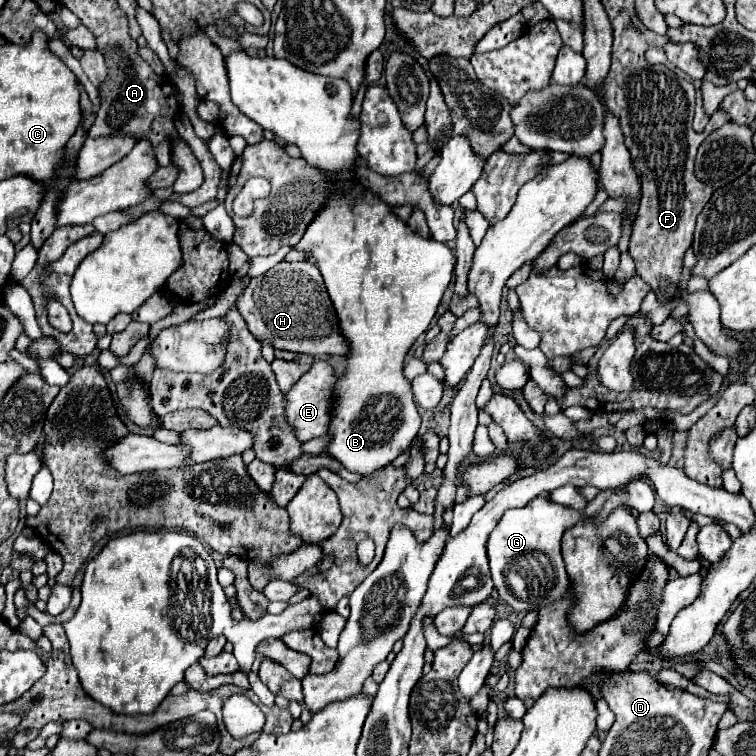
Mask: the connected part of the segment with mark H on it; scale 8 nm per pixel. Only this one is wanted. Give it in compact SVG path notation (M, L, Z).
M280 262L266 274L252 278L236 300L236 306L260 344L270 344L276 350L310 352L312 356L346 354L348 350L348 342L338 330L322 274L310 262Z

